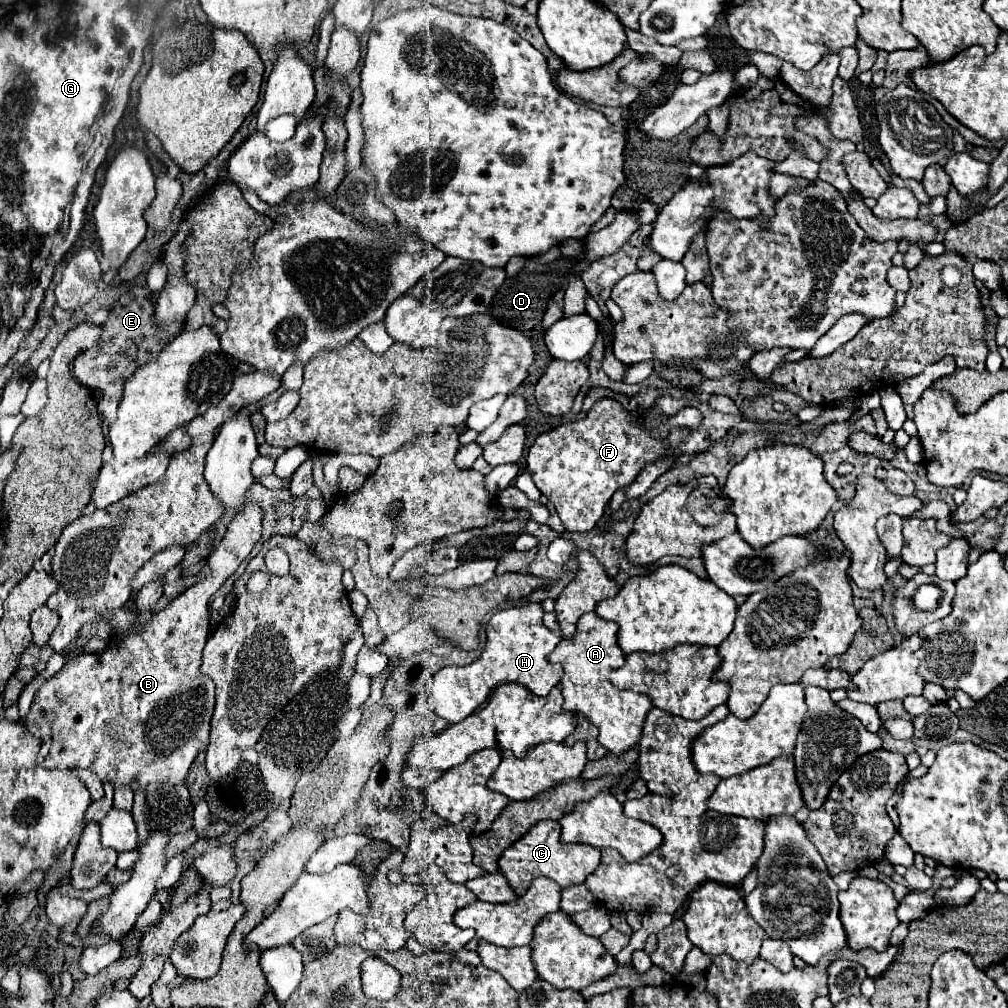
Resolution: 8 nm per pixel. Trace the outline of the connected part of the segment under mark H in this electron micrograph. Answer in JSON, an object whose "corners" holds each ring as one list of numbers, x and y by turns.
{"corners":[[526,603,520,607,502,609,488,621,488,641,482,655,470,665,450,665,434,675,428,691,428,707,448,723,458,723,472,715,490,695,490,691,502,683,520,683,534,695,546,697,552,687,560,683,560,669,548,661,548,655,556,649,560,637,542,623,542,605]]}

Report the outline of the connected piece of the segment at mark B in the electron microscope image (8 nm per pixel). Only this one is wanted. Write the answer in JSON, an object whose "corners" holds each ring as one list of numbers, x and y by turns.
{"corners":[[248,501,246,507,230,521,226,535,208,557,206,563,210,573,206,573,200,583,186,589,166,609,158,611,146,625,142,625,142,633,112,639,104,653,72,657,66,661,62,671,58,671,58,675,50,677,36,691,24,725,30,733,42,739,42,749,38,755,38,763,42,767,82,767,114,785,132,785,132,781,138,781,146,793,158,793,158,789,174,787,186,779,194,757,210,743,208,731,214,711,214,683,200,671,200,657,210,631,208,599,238,569,262,537,262,517,262,507]]}

